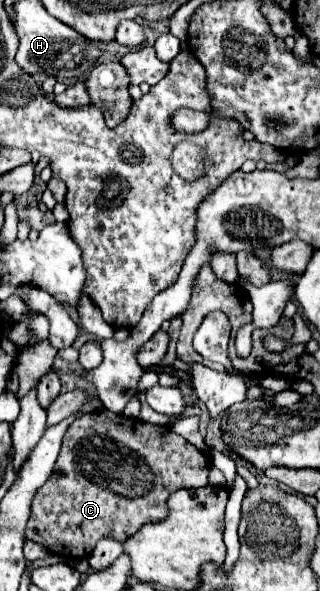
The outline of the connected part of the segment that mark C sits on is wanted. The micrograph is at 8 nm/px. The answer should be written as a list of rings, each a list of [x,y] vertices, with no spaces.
[[[105,408],[81,416],[71,424],[69,440],[65,440],[65,450],[61,450],[61,454],[69,454],[69,462],[59,458],[57,472],[51,474],[35,494],[25,536],[63,558],[87,558],[103,536],[115,536],[115,540],[125,542],[145,522],[161,520],[169,494],[181,488],[207,486],[207,472],[211,466],[207,452],[197,450],[171,428],[145,424],[139,418],[127,418]]]

